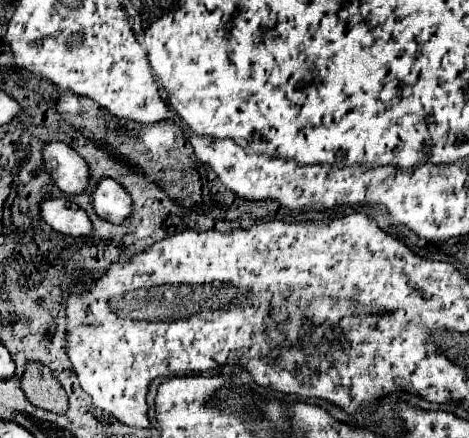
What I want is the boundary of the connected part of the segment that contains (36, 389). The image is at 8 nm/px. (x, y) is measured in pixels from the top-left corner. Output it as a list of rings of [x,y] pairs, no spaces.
[[[29,362],[21,376],[21,390],[27,394],[27,400],[43,410],[65,414],[67,412],[67,394],[53,372],[39,364]]]

